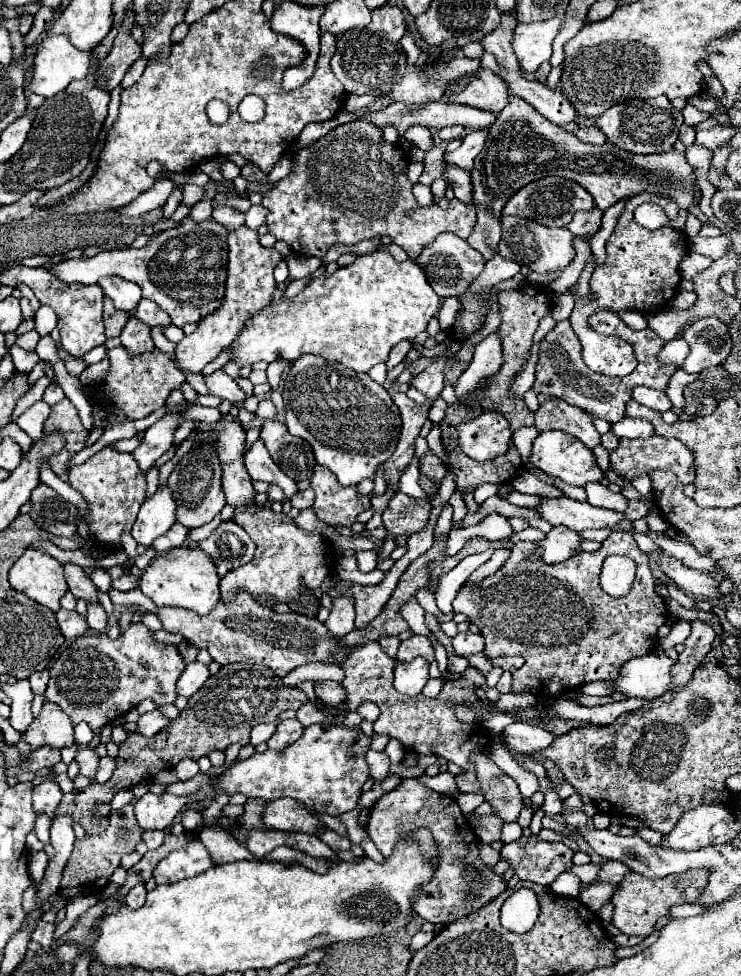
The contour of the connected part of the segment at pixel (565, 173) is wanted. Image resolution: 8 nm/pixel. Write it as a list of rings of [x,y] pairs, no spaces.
[[[510,94],[508,106],[498,114],[494,126],[488,128],[486,148],[476,156],[472,170],[474,184],[474,204],[486,204],[492,208],[496,218],[502,214],[502,206],[526,184],[544,178],[560,176],[576,180],[584,190],[594,198],[594,204],[600,210],[616,204],[620,198],[634,196],[640,192],[656,192],[670,196],[678,202],[678,208],[688,208],[692,202],[698,202],[696,194],[696,176],[694,168],[686,162],[684,152],[670,150],[664,154],[642,156],[616,148],[606,142],[604,146],[582,144],[574,134],[564,128],[544,120],[526,100]]]

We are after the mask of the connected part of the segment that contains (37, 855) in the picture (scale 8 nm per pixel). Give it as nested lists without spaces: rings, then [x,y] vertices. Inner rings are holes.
[[[44,850],[31,851],[28,857],[28,872],[34,882],[43,879],[49,858]]]

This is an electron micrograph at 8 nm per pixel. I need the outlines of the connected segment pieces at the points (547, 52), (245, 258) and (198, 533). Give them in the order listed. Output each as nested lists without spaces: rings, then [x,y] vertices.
[[[566,12],[560,16],[554,16],[544,22],[530,22],[530,24],[518,24],[516,34],[516,56],[520,66],[526,72],[536,72],[536,68],[550,60],[552,56],[552,40],[560,32],[562,24],[566,20]]]
[[[248,226],[232,230],[228,234],[228,248],[230,254],[228,254],[228,280],[226,280],[224,304],[210,316],[204,316],[198,322],[196,332],[184,336],[176,346],[176,366],[184,372],[202,372],[206,364],[216,360],[216,356],[226,346],[230,346],[232,340],[236,340],[248,316],[252,316],[252,312],[260,312],[260,308],[272,302],[272,294],[278,288],[274,280],[274,268],[282,260],[282,256],[278,254],[276,248],[264,248],[260,244],[260,236],[256,230]]]
[[[218,514],[211,522],[189,531],[191,533],[191,540],[198,542],[206,539],[212,532],[222,523],[220,514]]]

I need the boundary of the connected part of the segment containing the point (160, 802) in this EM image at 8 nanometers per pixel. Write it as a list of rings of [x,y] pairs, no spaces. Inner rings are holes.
[[[146,792],[138,798],[134,812],[136,820],[144,830],[164,830],[172,824],[172,820],[182,812],[188,804],[188,796],[174,796],[174,794],[152,794]]]

